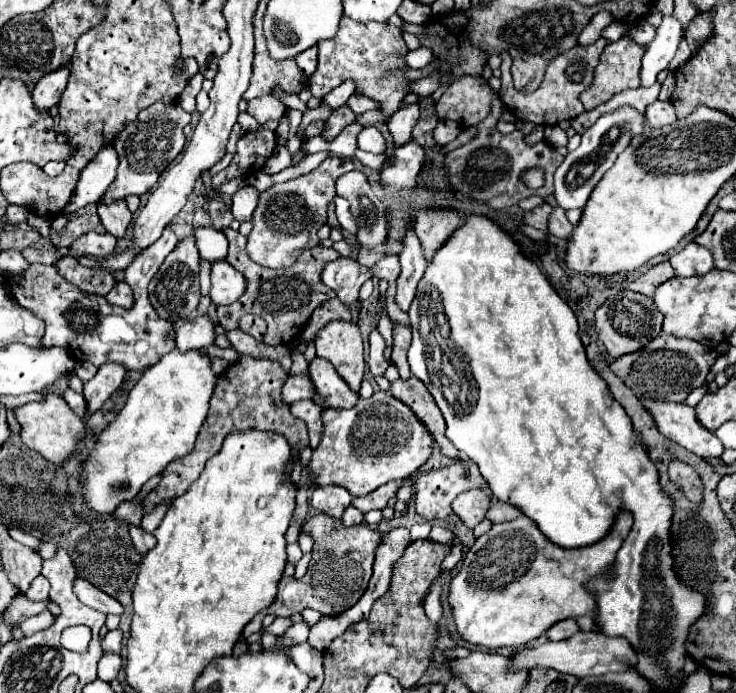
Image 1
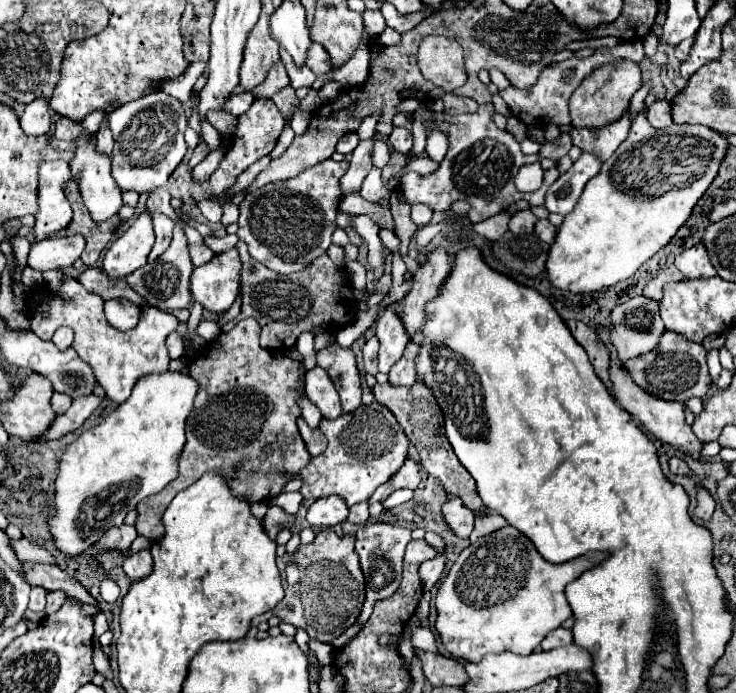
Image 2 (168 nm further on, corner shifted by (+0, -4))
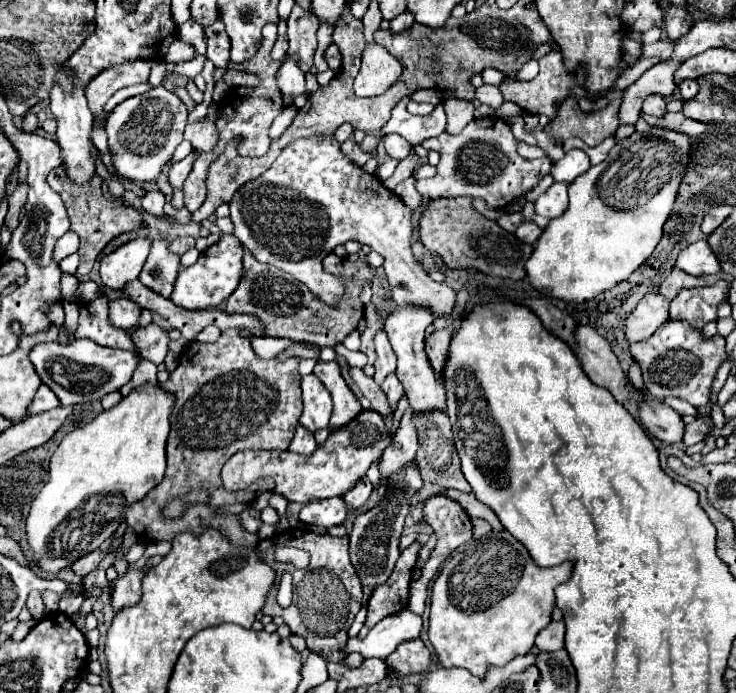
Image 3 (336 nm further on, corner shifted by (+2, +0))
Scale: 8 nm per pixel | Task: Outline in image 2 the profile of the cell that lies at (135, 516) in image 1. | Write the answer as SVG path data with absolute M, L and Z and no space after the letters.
M122 525L118 529L108 529L104 533L104 537L96 543L96 549L98 549L98 553L100 551L108 551L108 549L126 551L132 545L132 541L136 539L136 535L138 535L136 529L130 527L130 525Z

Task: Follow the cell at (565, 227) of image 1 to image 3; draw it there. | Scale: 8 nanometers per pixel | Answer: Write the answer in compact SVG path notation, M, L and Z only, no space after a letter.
M524 221L518 229L516 229L516 237L524 239L528 243L536 243L536 239L542 235L542 229L534 223L534 221Z

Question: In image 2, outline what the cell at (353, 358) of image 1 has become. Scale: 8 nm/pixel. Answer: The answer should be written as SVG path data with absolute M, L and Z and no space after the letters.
M332 343L330 347L318 351L316 355L318 359L318 367L322 367L334 387L338 389L340 401L342 401L342 411L344 413L352 413L360 407L360 397L362 397L362 389L360 389L360 375L356 369L356 357L350 349L342 349L336 343Z

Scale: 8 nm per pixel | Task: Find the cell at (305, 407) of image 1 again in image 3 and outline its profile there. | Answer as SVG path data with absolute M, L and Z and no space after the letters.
M298 425L298 427L296 427L296 435L294 435L292 443L290 443L290 451L300 453L300 455L310 455L314 449L316 449L314 433L308 431L306 427Z

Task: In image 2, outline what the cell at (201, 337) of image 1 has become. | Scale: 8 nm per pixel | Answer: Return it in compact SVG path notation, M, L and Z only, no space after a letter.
M172 333L166 337L166 349L168 349L168 355L170 359L178 359L182 353L184 353L184 341L178 333Z

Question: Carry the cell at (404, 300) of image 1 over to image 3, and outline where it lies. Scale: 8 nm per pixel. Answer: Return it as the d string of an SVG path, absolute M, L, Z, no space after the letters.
M378 331L376 337L374 337L374 345L376 345L376 373L374 373L374 379L376 383L382 383L386 375L390 375L394 369L396 369L396 355L392 351L392 345L388 343L388 335L386 331Z

